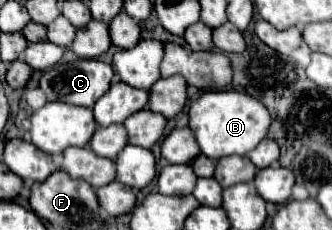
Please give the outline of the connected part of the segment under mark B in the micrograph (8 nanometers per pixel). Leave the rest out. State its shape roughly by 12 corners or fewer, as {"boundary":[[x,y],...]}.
{"boundary":[[236,90],[192,102],[190,128],[212,160],[246,156],[272,122]]}

